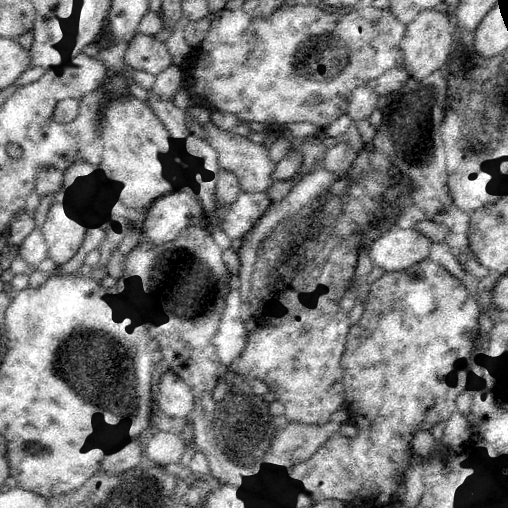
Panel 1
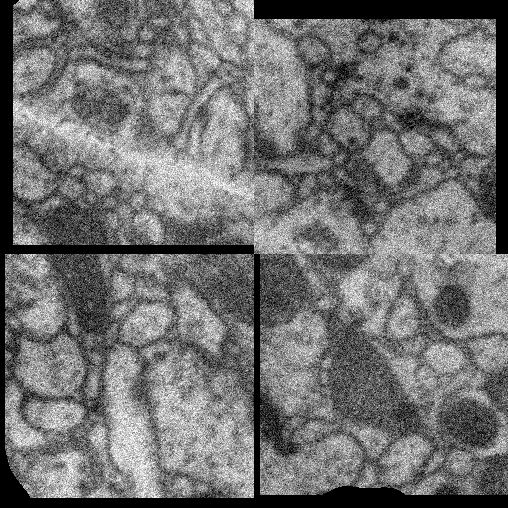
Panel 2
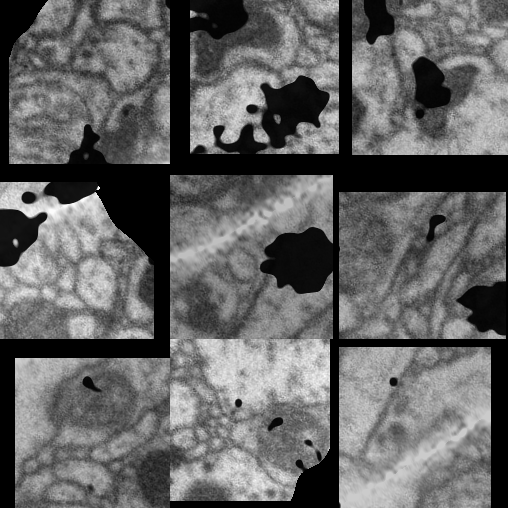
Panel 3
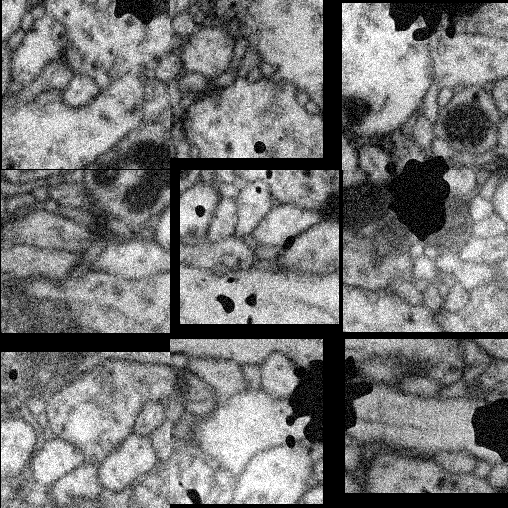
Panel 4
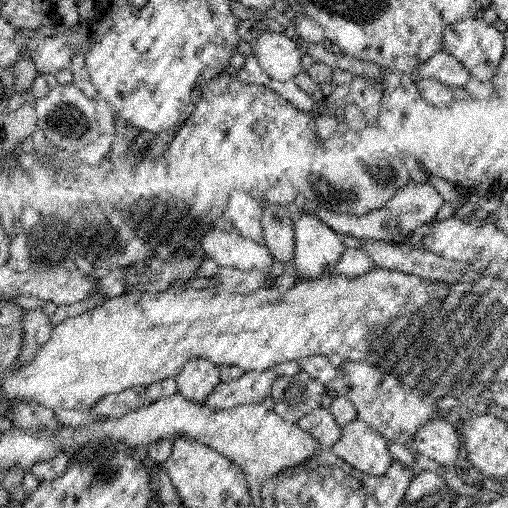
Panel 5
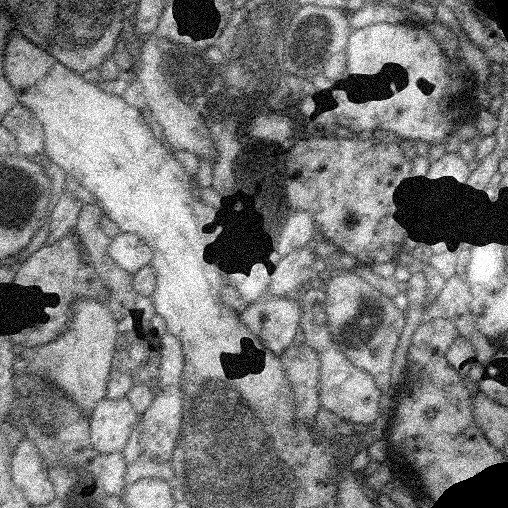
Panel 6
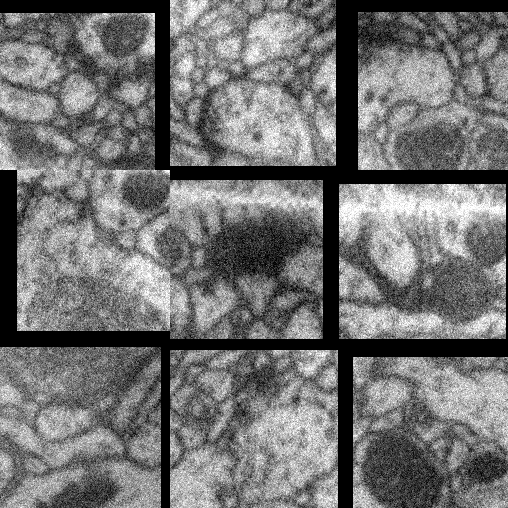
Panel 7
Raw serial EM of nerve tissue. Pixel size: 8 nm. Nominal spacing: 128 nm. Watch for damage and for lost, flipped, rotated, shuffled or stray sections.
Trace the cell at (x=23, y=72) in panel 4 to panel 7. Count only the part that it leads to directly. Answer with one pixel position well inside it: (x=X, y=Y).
(x=36, y=67)

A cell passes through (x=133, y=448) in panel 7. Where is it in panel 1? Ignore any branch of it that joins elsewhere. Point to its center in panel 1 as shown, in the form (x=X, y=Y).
(x=424, y=49)

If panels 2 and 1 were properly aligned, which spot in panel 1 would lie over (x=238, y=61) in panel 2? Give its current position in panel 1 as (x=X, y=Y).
(x=170, y=92)

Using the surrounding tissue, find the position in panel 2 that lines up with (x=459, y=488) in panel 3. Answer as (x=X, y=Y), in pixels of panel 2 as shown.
(x=280, y=375)

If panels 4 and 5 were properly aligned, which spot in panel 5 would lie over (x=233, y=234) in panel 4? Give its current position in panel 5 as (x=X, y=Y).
(x=273, y=250)

